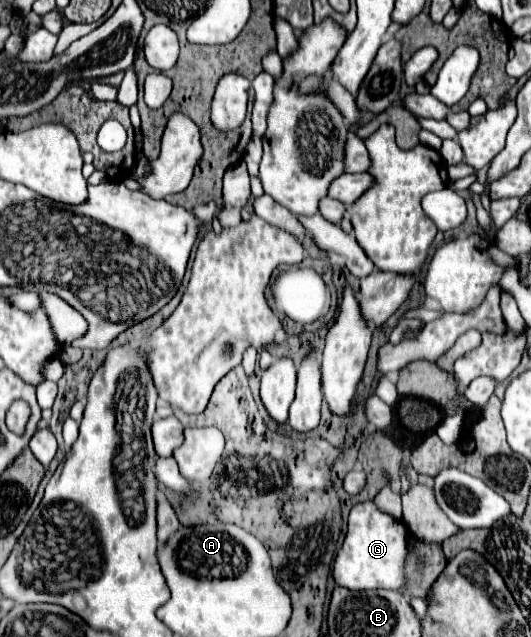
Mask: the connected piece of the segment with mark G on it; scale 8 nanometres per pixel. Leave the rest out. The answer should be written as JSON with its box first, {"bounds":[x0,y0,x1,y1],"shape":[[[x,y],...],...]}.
{"bounds":[332,502,410,590],"shape":[[[374,502],[356,504],[348,516],[348,530],[342,548],[334,556],[332,566],[334,584],[348,590],[370,590],[370,588],[398,590],[404,584],[408,538],[410,530],[406,528],[406,524],[380,512]]]}

